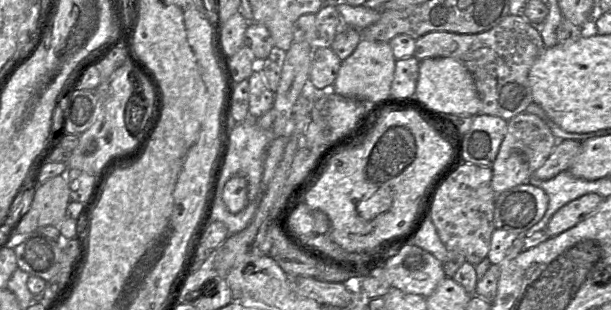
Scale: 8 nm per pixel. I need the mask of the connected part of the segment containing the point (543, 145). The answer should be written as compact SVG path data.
M520 113L507 122L507 132L492 164L491 186L496 195L523 183L528 183L533 173L542 166L557 144L549 127L536 115Z

